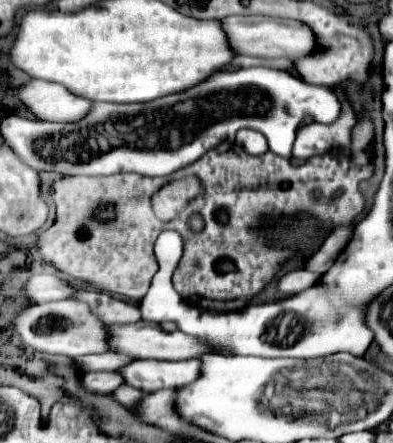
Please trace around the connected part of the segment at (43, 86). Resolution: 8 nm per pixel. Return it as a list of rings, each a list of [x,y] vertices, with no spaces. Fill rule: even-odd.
[[[39,79],[23,83],[19,99],[41,121],[79,121],[91,107],[91,101],[81,101],[81,97],[67,93],[63,85]]]

